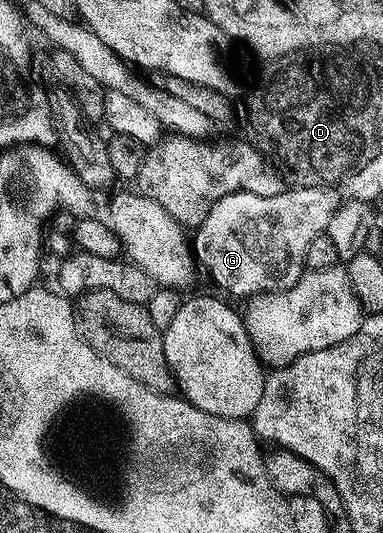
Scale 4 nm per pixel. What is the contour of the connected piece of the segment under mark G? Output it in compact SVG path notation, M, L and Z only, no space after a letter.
M298 186L296 188L286 188L282 194L276 194L275 196L255 196L251 192L243 192L242 190L238 193L232 193L231 196L225 196L212 206L211 212L208 213L194 231L194 259L198 265L200 263L207 270L212 280L223 290L221 292L226 295L231 294L241 297L242 300L248 300L256 294L278 294L281 290L290 290L306 271L305 257L307 256L307 248L311 245L311 240L315 240L315 236L328 231L331 224L331 216L335 216L337 210L342 206L343 198L337 195L337 192L336 189L328 186Z

